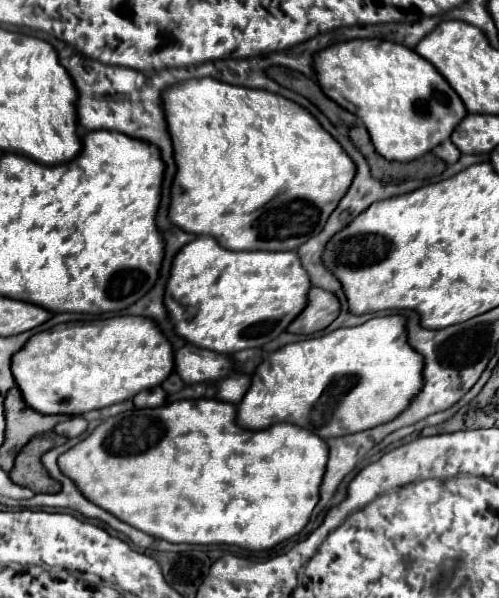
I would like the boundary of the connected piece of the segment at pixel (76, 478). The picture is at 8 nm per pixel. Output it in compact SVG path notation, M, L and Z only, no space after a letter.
M184 399L184 401L174 401L156 409L120 413L116 417L104 419L84 441L80 441L78 445L74 445L72 449L68 449L66 453L58 457L58 467L66 477L70 477L76 483L80 493L90 503L96 503L98 507L112 513L116 519L152 537L166 539L170 543L198 543L198 545L226 543L226 545L238 545L250 551L264 551L264 549L272 549L274 545L282 543L284 539L290 539L292 535L304 529L314 505L318 503L318 487L324 475L326 461L328 461L328 447L324 447L324 439L320 439L318 435L312 435L310 431L304 431L302 427L292 427L290 423L276 423L262 431L248 431L236 425L236 405L218 401L218 399Z

